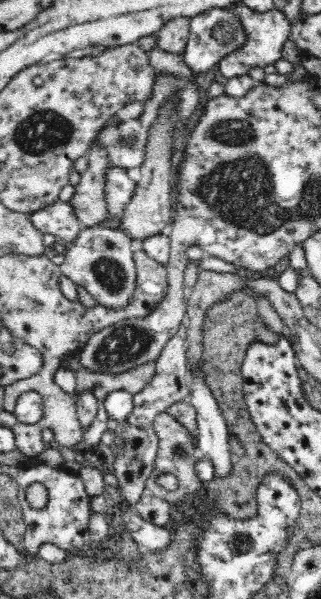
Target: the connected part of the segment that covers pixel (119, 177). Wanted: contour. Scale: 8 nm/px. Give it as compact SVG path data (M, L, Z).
M110 166L106 168L106 182L104 182L104 201L108 209L108 218L100 222L100 227L121 229L123 212L130 199L134 196L137 182L128 176L126 170Z

